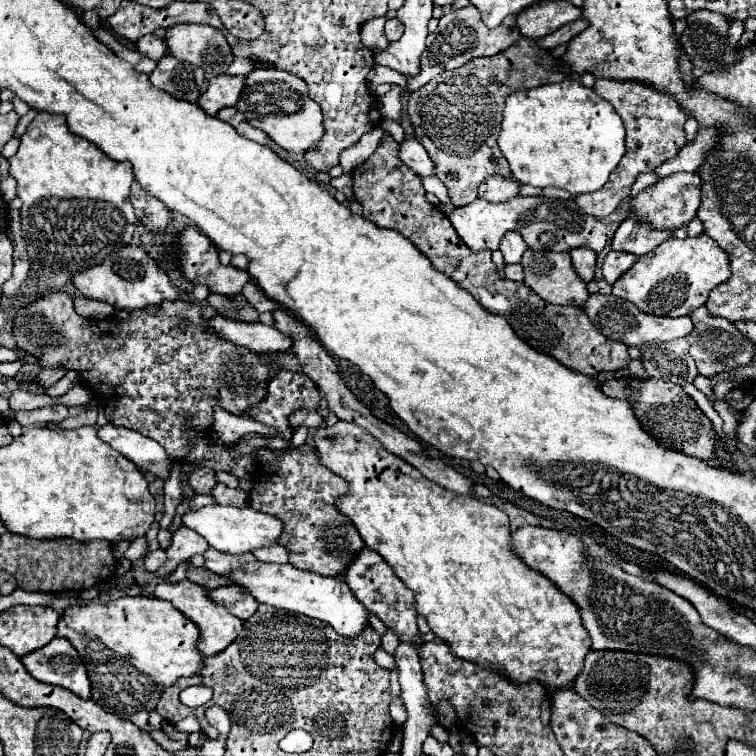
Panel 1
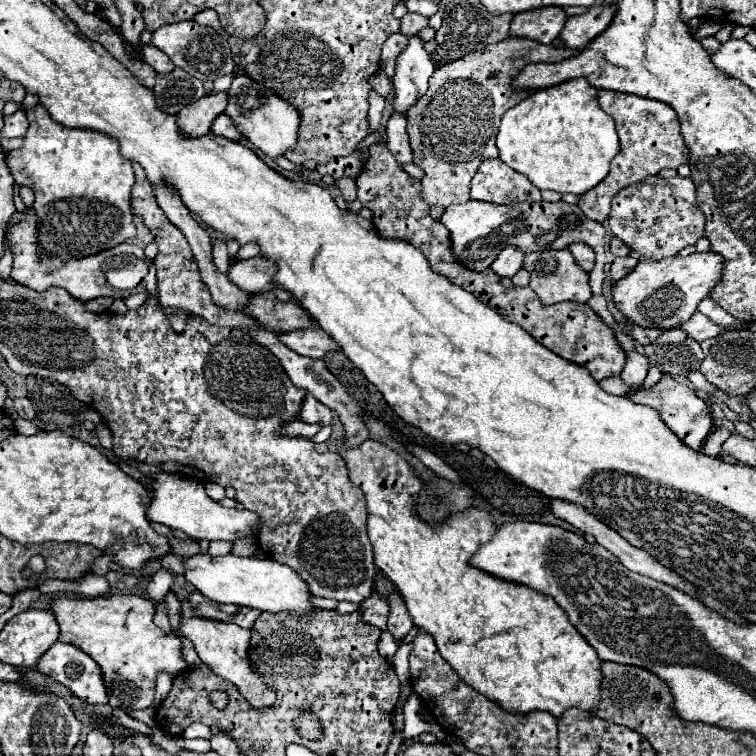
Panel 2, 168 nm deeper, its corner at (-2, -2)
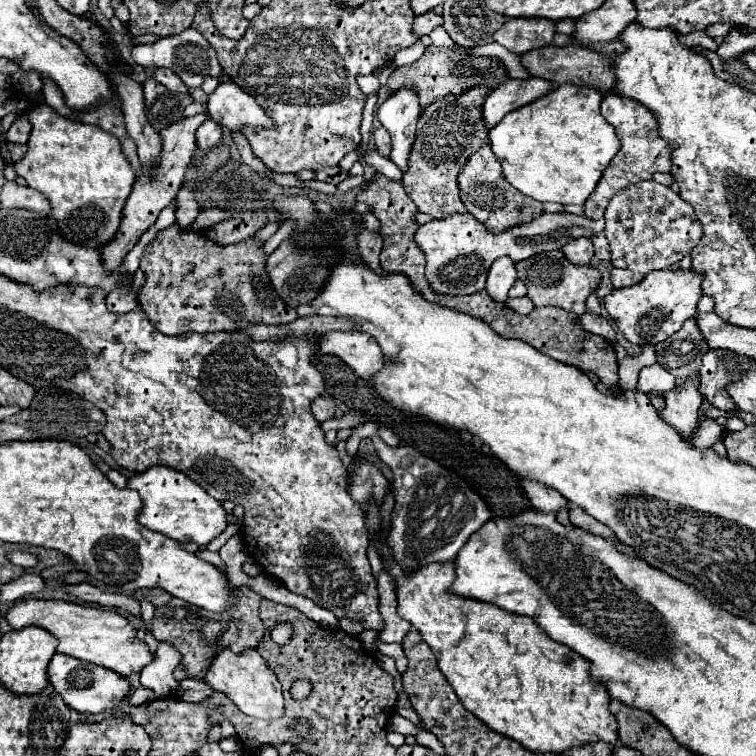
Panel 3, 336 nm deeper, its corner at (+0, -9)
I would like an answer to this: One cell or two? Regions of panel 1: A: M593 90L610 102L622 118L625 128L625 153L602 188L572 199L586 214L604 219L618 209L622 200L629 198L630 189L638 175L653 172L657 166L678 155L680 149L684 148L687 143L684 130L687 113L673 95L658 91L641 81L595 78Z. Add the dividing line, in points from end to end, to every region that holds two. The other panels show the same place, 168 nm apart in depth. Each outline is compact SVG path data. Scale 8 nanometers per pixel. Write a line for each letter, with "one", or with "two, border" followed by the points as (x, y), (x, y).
A: one

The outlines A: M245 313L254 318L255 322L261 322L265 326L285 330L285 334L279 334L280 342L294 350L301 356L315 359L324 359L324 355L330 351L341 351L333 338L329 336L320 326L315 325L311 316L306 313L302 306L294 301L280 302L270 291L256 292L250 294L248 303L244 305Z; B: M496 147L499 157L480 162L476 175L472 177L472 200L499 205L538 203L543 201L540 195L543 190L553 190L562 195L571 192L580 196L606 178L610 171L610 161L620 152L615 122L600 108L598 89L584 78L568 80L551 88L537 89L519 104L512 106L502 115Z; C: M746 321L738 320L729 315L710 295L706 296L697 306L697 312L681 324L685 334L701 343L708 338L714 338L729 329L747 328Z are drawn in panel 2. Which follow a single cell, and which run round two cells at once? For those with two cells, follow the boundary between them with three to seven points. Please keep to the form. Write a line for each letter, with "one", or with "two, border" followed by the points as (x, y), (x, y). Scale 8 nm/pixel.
A: two, border (313, 325), (299, 328), (285, 332)
B: two, border (498, 157), (517, 172), (524, 175), (540, 190)
C: two, border (697, 311), (701, 311), (712, 320), (729, 328)

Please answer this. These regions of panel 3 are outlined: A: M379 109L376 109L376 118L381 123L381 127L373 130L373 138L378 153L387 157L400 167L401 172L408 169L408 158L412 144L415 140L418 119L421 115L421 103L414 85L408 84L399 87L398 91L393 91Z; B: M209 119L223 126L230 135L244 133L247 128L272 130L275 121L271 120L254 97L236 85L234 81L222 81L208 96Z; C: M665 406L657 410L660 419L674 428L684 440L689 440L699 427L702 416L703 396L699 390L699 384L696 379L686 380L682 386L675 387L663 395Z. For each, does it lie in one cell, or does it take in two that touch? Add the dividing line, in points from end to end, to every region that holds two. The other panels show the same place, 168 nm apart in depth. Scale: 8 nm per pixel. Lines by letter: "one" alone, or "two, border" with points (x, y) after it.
A: two, border (382, 125), (390, 136), (389, 158)
B: one
C: one

